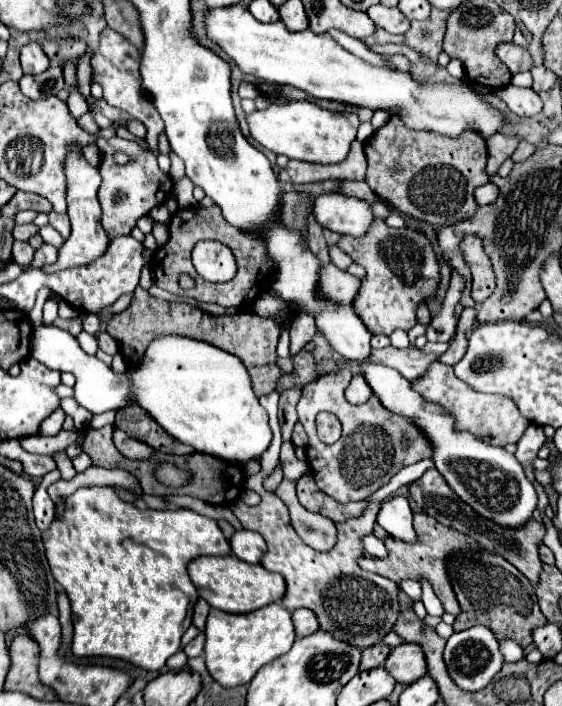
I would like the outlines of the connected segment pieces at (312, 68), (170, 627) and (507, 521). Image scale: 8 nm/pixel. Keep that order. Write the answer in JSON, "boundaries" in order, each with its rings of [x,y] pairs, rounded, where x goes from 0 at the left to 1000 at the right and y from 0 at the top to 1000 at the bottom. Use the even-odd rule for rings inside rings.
{"boundaries":[[[[425,4],[397,13],[368,13],[365,41],[368,52],[386,61],[432,103],[486,120],[518,120],[564,140],[614,143],[657,154],[685,154],[692,160],[706,157],[731,183],[767,183],[795,194],[817,194],[824,183],[845,183],[859,194],[870,194],[899,177],[891,160],[852,140],[835,118],[742,118],[735,106],[710,98],[653,92],[596,61],[589,50],[560,50],[550,41],[518,47],[500,30],[464,33]]],[[[144,690],[141,695],[133,695],[126,704],[116,707],[116,727],[109,735],[98,735],[91,749],[84,755],[77,755],[77,766],[80,766],[80,778],[84,778],[84,795],[91,803],[91,812],[98,817],[101,826],[112,829],[112,834],[119,837],[119,846],[126,851],[126,874],[130,874],[130,888],[133,888],[133,899],[130,899],[130,916],[126,925],[133,931],[198,931],[198,933],[215,933],[222,939],[233,939],[254,950],[286,950],[297,939],[297,933],[304,928],[311,928],[322,919],[322,902],[326,897],[342,884],[342,878],[329,878],[335,868],[343,863],[347,851],[351,851],[351,834],[343,829],[343,823],[333,814],[333,797],[347,789],[358,786],[407,786],[407,769],[397,758],[397,752],[390,749],[383,735],[361,732],[340,721],[319,721],[319,724],[276,724],[276,721],[247,721],[233,712],[215,710],[205,695],[198,690]],[[240,738],[247,738],[247,755],[237,755]]],[[[649,517],[646,531],[664,557],[674,559],[678,571],[692,582],[735,591],[738,599],[756,610],[774,636],[774,661],[802,687],[802,693],[824,710],[831,710],[856,732],[867,732],[902,746],[923,746],[945,735],[948,721],[956,718],[956,698],[948,684],[934,676],[931,661],[916,650],[916,644],[902,642],[895,633],[874,633],[849,619],[838,619],[838,613],[810,613],[806,591],[795,588],[795,582],[788,582],[781,574],[760,571],[703,523],[681,517]]]]}

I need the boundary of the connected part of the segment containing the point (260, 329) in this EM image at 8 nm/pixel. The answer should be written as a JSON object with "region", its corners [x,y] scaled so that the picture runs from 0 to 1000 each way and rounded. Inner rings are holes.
{"region":[[[251,407],[240,409],[240,424],[254,426],[254,435],[244,435],[244,441],[219,441],[198,449],[190,458],[190,472],[212,486],[212,497],[226,514],[230,523],[240,523],[251,517],[262,489],[294,475],[319,475],[319,477],[347,477],[354,483],[365,483],[372,489],[383,489],[404,500],[415,500],[432,511],[432,517],[443,525],[450,554],[457,562],[475,559],[489,551],[489,540],[496,537],[500,523],[489,517],[489,494],[496,483],[496,463],[482,452],[457,449],[454,443],[415,443],[415,446],[375,446],[365,443],[343,432],[333,429],[301,429],[279,421],[269,421]]]}

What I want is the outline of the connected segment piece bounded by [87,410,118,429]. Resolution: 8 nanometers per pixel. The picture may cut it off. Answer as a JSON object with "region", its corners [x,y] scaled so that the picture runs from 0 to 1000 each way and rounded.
{"region":[[[198,581],[176,588],[167,588],[155,606],[176,608],[189,602],[201,602],[208,584],[208,581]]]}

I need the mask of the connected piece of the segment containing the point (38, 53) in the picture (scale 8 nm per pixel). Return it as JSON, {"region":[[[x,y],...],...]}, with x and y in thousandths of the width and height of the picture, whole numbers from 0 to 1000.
{"region":[[[48,61],[37,69],[37,95],[44,106],[69,106],[87,95],[87,84],[69,61]]]}

